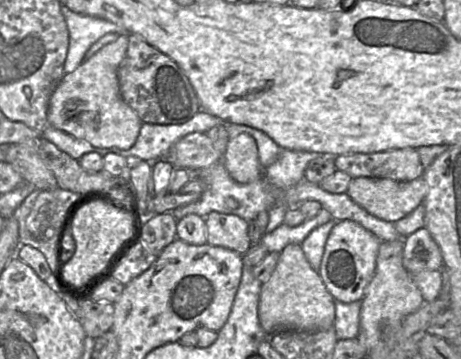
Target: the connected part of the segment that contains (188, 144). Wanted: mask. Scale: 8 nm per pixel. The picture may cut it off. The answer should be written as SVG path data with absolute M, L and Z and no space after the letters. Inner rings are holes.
M193 132L173 144L165 159L176 169L200 170L222 161L222 157L206 133Z

